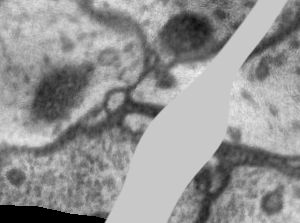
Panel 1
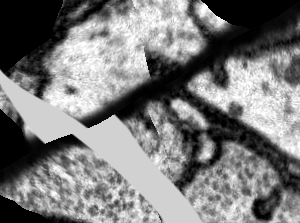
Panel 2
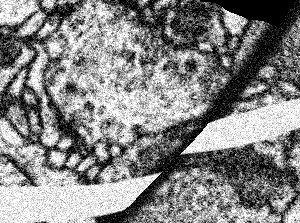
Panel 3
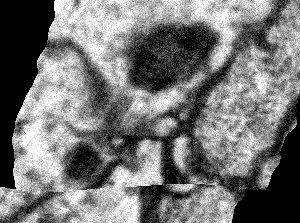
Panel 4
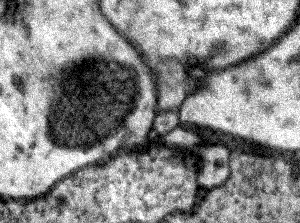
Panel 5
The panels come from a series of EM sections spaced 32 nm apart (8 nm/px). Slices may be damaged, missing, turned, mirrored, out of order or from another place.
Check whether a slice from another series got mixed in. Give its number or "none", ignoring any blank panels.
3

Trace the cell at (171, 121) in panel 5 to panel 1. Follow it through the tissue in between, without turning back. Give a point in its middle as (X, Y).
(117, 100)

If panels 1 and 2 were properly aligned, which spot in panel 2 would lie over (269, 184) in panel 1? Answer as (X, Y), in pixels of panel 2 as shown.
(264, 185)

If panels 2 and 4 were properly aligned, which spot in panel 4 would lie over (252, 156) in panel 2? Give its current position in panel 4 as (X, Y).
(162, 222)

